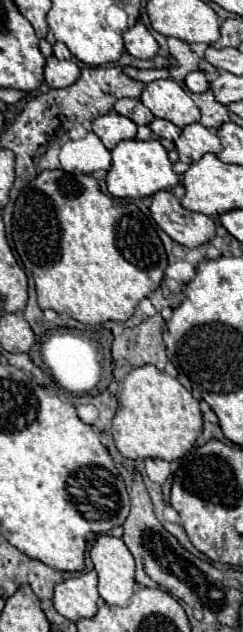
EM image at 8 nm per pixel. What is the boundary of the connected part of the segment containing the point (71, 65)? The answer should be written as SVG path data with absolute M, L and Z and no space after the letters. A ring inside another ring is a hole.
M51 56L45 64L45 82L49 88L67 88L79 78L79 66L73 60L57 60Z

